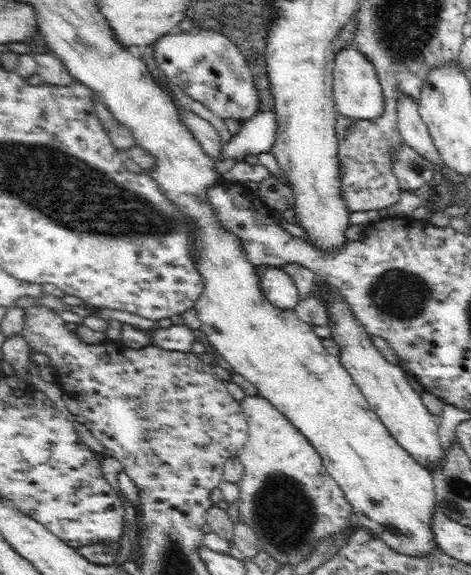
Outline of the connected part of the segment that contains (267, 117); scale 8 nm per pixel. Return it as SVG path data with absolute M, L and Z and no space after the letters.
M259 110L248 120L241 120L239 133L232 135L229 143L222 142L220 153L224 158L244 160L247 154L271 152L275 142L277 120L275 111Z

